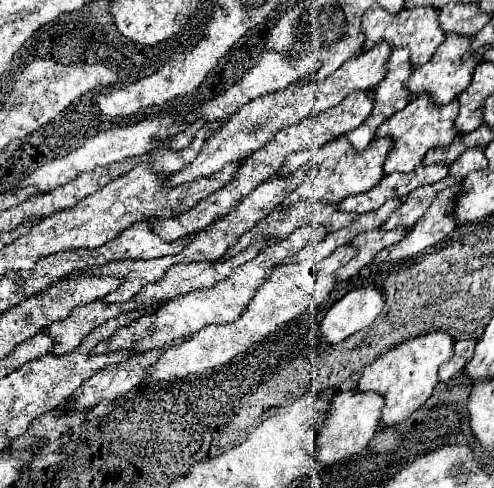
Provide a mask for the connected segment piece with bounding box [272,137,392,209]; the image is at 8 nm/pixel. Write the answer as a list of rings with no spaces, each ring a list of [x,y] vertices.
[[[338,137],[324,147],[310,147],[310,149],[298,151],[294,155],[288,155],[286,163],[282,163],[282,167],[276,171],[276,175],[272,175],[272,179],[278,179],[282,175],[294,175],[300,167],[304,167],[308,163],[316,171],[314,169],[308,171],[306,179],[298,185],[298,189],[292,195],[288,195],[284,199],[284,203],[278,205],[278,209],[292,207],[296,201],[302,201],[302,199],[318,199],[322,203],[338,203],[350,195],[370,191],[382,179],[382,165],[384,165],[384,159],[386,159],[386,153],[390,151],[390,147],[392,147],[390,139],[376,139],[362,153],[354,153],[352,147],[346,143],[346,139]]]

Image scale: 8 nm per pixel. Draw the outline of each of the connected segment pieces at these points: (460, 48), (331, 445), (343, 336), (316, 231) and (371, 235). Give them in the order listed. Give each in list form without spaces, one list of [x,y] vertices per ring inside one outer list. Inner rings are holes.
[[[448,33],[444,43],[438,47],[438,51],[434,51],[434,55],[430,57],[430,61],[418,69],[412,71],[412,75],[408,77],[408,83],[406,83],[406,91],[408,91],[408,101],[414,101],[418,99],[418,95],[428,95],[432,99],[434,105],[442,107],[450,101],[456,99],[456,95],[460,95],[468,85],[470,85],[470,79],[472,79],[472,73],[474,73],[474,67],[478,65],[478,59],[470,59],[466,63],[460,63],[460,57],[470,49],[470,39],[468,37],[462,37],[462,35],[454,35],[454,33]]]
[[[346,391],[346,393],[338,393],[334,397],[334,405],[328,411],[322,431],[318,435],[316,441],[316,451],[314,455],[326,465],[332,465],[348,455],[360,453],[370,439],[374,437],[376,429],[380,427],[380,409],[384,405],[384,399],[380,395],[374,393],[354,393],[354,391]]]
[[[378,287],[354,289],[354,291],[346,293],[340,301],[336,301],[336,303],[326,311],[326,315],[324,315],[322,321],[320,321],[320,333],[322,333],[322,337],[326,339],[326,343],[338,345],[338,343],[346,341],[350,335],[354,335],[354,333],[370,327],[370,325],[376,321],[376,317],[380,315],[380,309],[382,309],[382,307],[376,307],[378,303],[384,303],[384,295],[382,295],[382,291],[380,291]]]
[[[316,223],[304,225],[298,231],[294,231],[292,235],[288,235],[286,239],[276,241],[276,243],[270,243],[252,261],[248,261],[248,263],[240,265],[238,269],[234,269],[226,279],[222,279],[214,287],[204,289],[204,291],[194,291],[190,295],[180,297],[180,305],[178,303],[166,303],[166,305],[162,305],[158,311],[140,317],[130,327],[121,328],[116,336],[97,345],[91,353],[103,354],[111,351],[144,353],[144,351],[152,351],[152,349],[162,349],[162,347],[170,345],[174,339],[180,339],[180,337],[188,337],[188,335],[198,333],[206,325],[226,323],[226,321],[238,319],[238,315],[242,313],[242,309],[246,307],[246,303],[254,297],[256,289],[264,283],[264,279],[268,279],[268,275],[274,269],[280,269],[282,265],[299,262],[302,259],[301,255],[303,253],[311,256],[307,257],[308,259],[314,258],[314,247],[324,237],[326,237],[326,231],[324,231],[322,225],[316,225]],[[286,259],[288,259],[288,263],[284,263]]]
[[[398,227],[394,231],[382,231],[382,229],[372,229],[372,231],[366,231],[366,233],[360,233],[356,235],[348,245],[352,245],[356,249],[356,257],[352,261],[348,261],[344,267],[338,269],[340,275],[338,281],[344,281],[352,275],[356,275],[364,265],[368,265],[372,261],[372,257],[382,251],[384,247],[390,247],[394,243],[398,243],[398,239],[402,241],[402,237],[406,235],[406,227]]]

